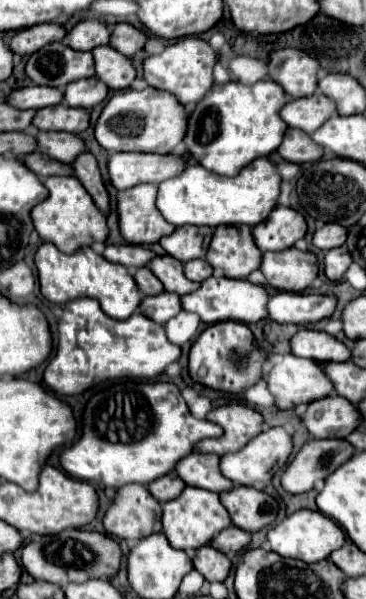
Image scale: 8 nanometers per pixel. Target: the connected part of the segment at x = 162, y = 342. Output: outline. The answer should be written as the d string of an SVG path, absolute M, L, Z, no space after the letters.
M79 298L63 308L63 318L59 320L59 348L55 358L51 358L49 366L45 368L45 384L53 388L57 394L63 396L73 396L81 394L87 388L91 388L97 382L103 380L113 380L113 378L157 378L165 372L165 368L173 362L177 362L181 356L181 348L173 342L169 342L165 328L159 326L157 322L151 322L143 314L133 314L127 320L113 320L109 318L97 300L93 298Z

